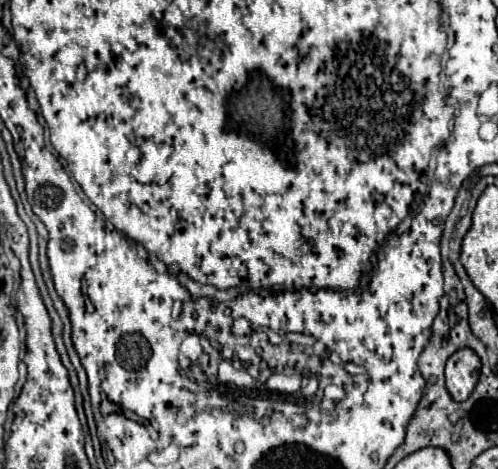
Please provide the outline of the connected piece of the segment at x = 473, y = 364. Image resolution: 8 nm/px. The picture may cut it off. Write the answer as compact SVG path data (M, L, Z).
M472 349L456 351L446 363L446 389L454 401L464 401L474 391L480 375L480 359Z

